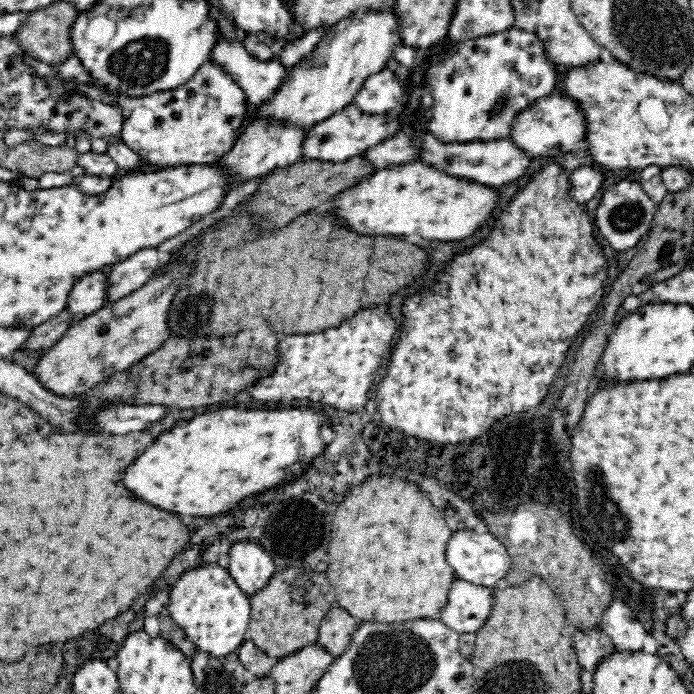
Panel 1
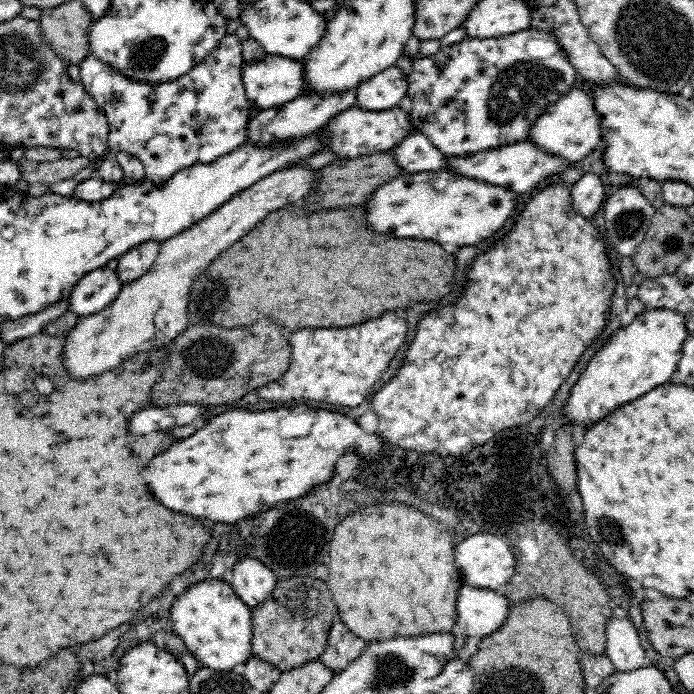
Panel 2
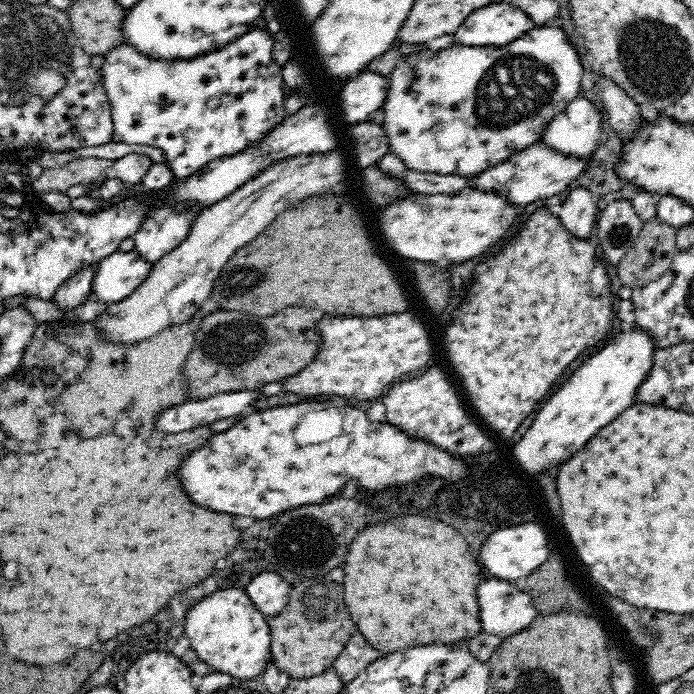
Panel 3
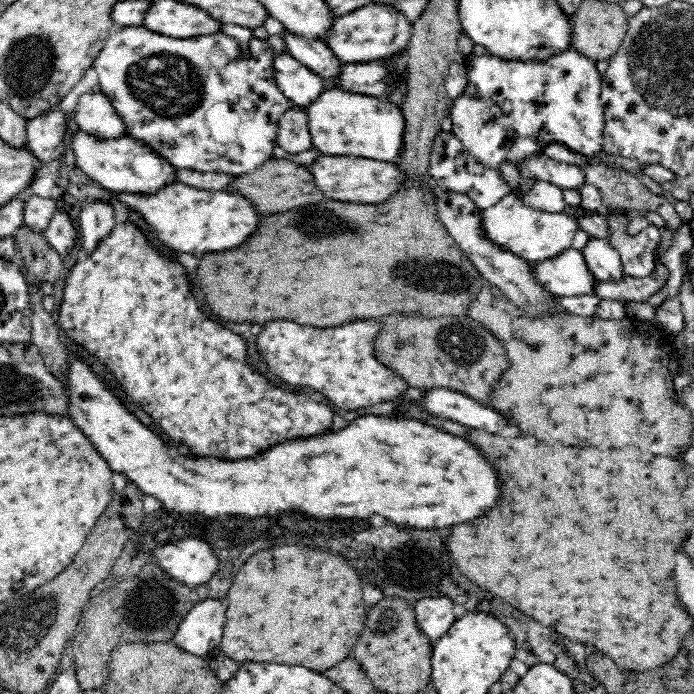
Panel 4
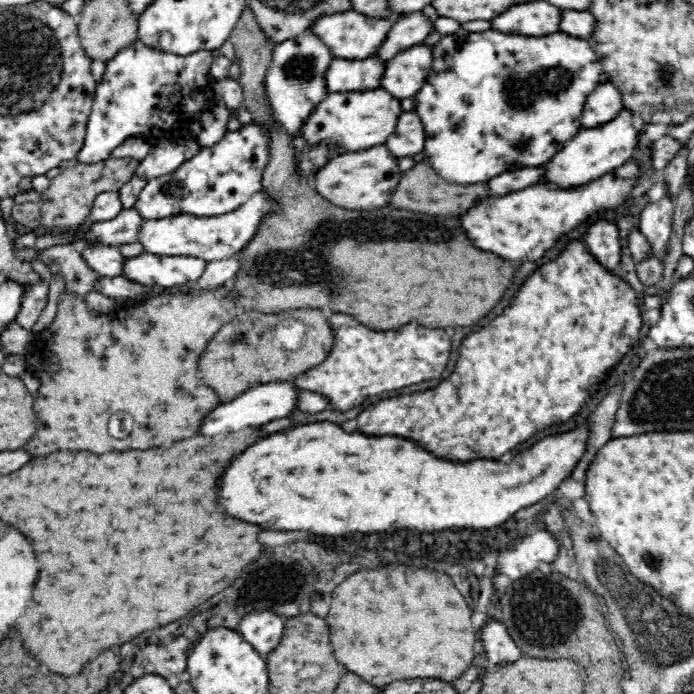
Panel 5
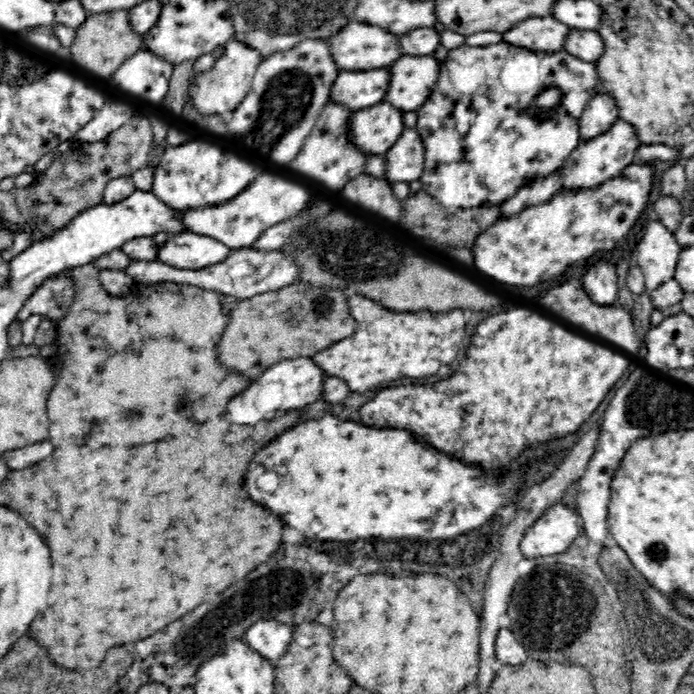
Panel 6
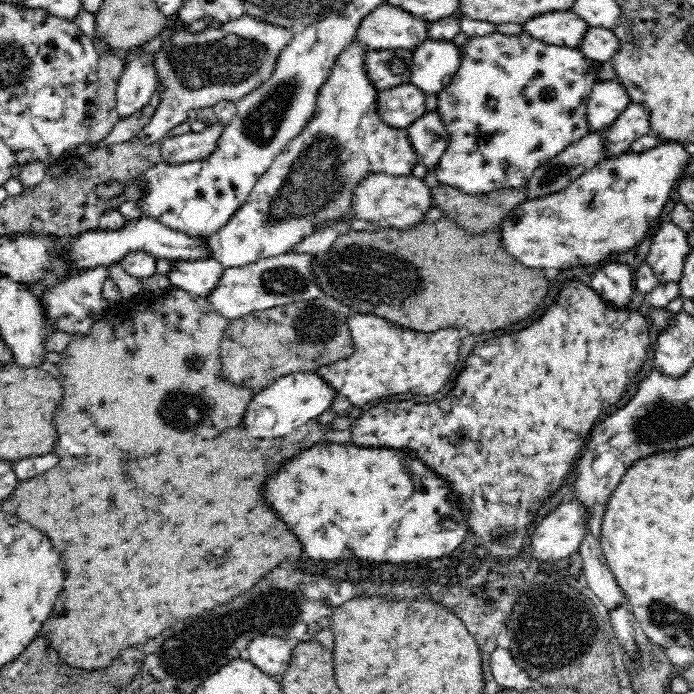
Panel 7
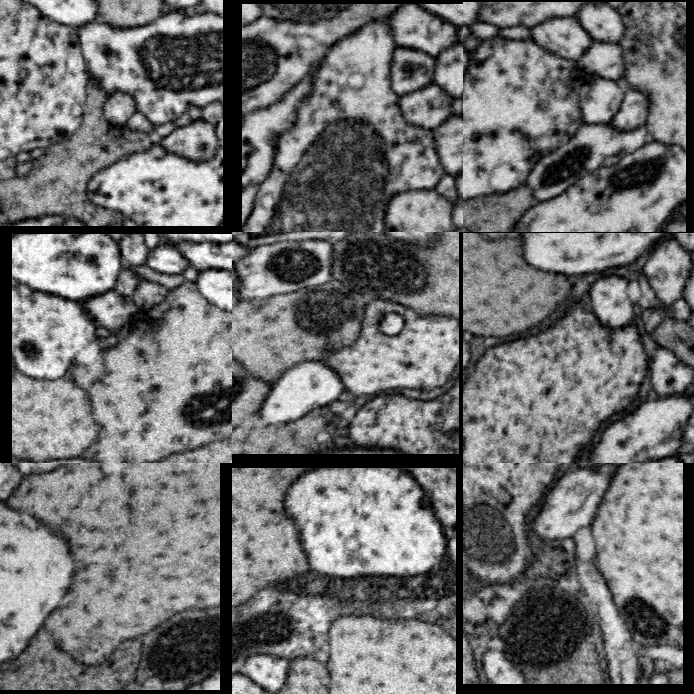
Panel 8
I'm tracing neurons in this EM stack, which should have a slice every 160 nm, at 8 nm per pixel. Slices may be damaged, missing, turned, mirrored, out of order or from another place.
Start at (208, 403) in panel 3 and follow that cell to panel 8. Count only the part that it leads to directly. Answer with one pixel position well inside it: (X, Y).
(310, 385)

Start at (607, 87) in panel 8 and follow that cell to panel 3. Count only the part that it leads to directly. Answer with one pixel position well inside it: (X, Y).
(576, 131)

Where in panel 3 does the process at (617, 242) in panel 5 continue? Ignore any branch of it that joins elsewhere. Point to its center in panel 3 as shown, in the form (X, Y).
(580, 213)

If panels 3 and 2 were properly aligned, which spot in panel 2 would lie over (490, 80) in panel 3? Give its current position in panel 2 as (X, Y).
(502, 74)

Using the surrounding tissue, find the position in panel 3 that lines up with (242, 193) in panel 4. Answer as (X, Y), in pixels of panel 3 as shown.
(427, 205)

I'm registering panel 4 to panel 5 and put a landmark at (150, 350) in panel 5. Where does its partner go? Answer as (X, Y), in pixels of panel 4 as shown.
(543, 350)

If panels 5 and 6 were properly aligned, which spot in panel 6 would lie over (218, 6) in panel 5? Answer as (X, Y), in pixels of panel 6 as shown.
(209, 23)

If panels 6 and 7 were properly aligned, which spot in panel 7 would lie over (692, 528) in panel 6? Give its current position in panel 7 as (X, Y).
(685, 542)

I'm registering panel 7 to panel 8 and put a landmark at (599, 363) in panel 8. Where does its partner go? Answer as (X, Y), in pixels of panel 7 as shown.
(600, 362)

